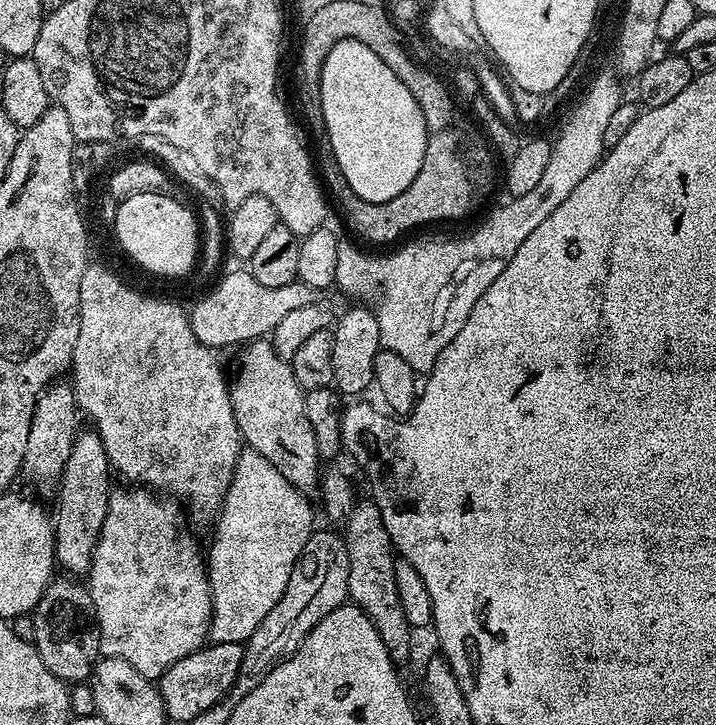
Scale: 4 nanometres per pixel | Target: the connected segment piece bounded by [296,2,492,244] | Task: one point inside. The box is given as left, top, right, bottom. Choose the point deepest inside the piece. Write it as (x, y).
(455, 171)

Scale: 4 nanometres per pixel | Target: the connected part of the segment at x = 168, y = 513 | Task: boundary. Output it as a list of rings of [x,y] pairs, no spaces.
[[[143,486],[123,487],[120,489],[117,487],[108,497],[106,520],[102,522],[100,537],[92,555],[92,565],[86,577],[87,590],[92,595],[92,601],[94,602],[96,625],[100,627],[101,653],[104,656],[122,658],[122,662],[130,662],[130,666],[134,666],[134,670],[138,670],[138,674],[142,674],[147,680],[156,682],[159,681],[160,675],[171,664],[186,658],[191,652],[196,652],[198,649],[205,647],[208,640],[208,627],[212,624],[212,587],[208,581],[206,560],[201,549],[200,552],[196,549],[196,544],[190,537],[180,536],[180,508],[176,505],[179,503],[172,498],[161,498]]]

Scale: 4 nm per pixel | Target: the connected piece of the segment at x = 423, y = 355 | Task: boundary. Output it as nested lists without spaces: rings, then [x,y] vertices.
[[[530,190],[526,195],[528,195],[528,208],[524,208],[524,199],[521,196],[505,199],[506,202],[501,208],[494,209],[469,236],[464,236],[461,240],[412,240],[409,244],[401,243],[399,245],[401,248],[393,256],[367,256],[366,253],[359,252],[346,238],[340,238],[338,239],[338,270],[336,271],[335,287],[341,288],[350,296],[376,296],[374,311],[378,318],[381,345],[389,352],[402,354],[402,358],[406,358],[406,362],[410,362],[412,368],[427,370],[440,357],[442,350],[446,350],[446,346],[456,337],[458,330],[462,330],[462,326],[466,326],[466,318],[470,318],[470,310],[474,310],[474,302],[478,302],[478,298],[482,298],[482,294],[486,294],[486,290],[490,288],[494,278],[498,278],[498,274],[502,274],[502,270],[506,270],[510,258],[514,258],[514,254],[518,254],[518,246],[522,246],[522,242],[526,242],[526,238],[530,238],[530,234],[534,234],[534,230],[538,230],[538,226],[542,226],[540,204],[536,204],[536,192]]]

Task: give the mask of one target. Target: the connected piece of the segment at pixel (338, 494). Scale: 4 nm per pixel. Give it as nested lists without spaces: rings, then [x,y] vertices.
[[[340,472],[323,473],[322,479],[318,485],[318,497],[324,503],[324,512],[334,519],[340,520],[344,516],[344,534],[342,530],[342,541],[346,544],[346,550],[349,552],[349,588],[348,595],[351,603],[363,610],[370,618],[370,622],[374,622],[374,626],[378,630],[378,634],[382,638],[382,642],[388,644],[388,650],[392,653],[393,661],[401,662],[408,656],[408,651],[412,648],[412,636],[414,629],[406,622],[406,614],[402,614],[402,602],[398,602],[398,586],[394,582],[394,549],[392,547],[392,539],[386,534],[386,526],[382,522],[382,514],[378,510],[378,506],[371,499],[365,498],[356,504],[356,492],[352,489],[352,484]]]

